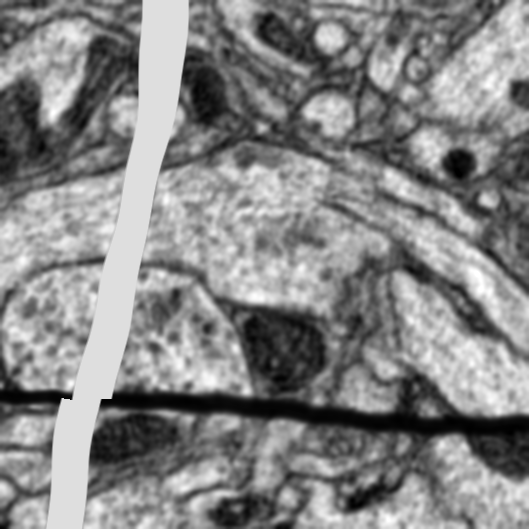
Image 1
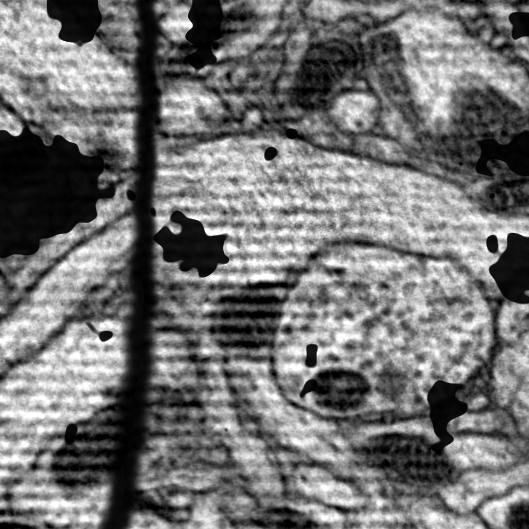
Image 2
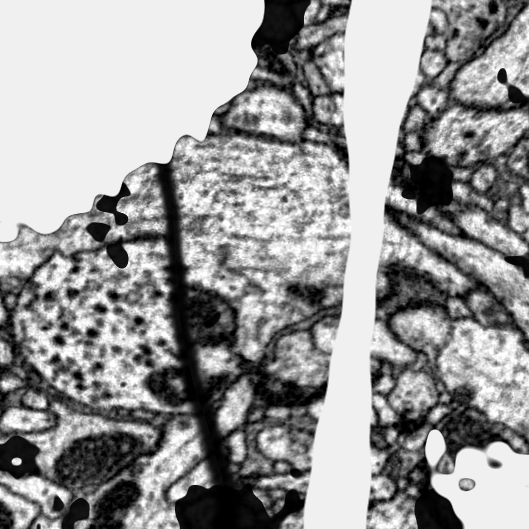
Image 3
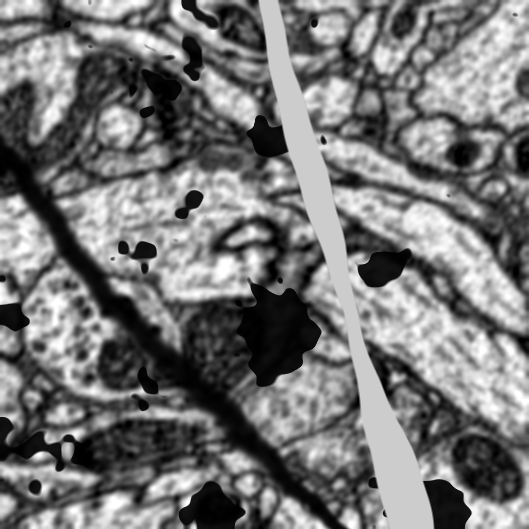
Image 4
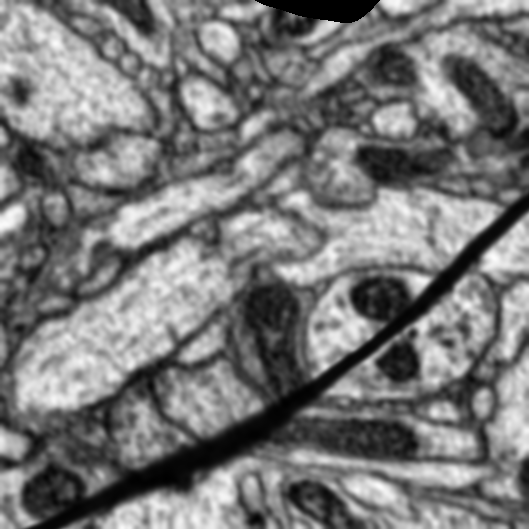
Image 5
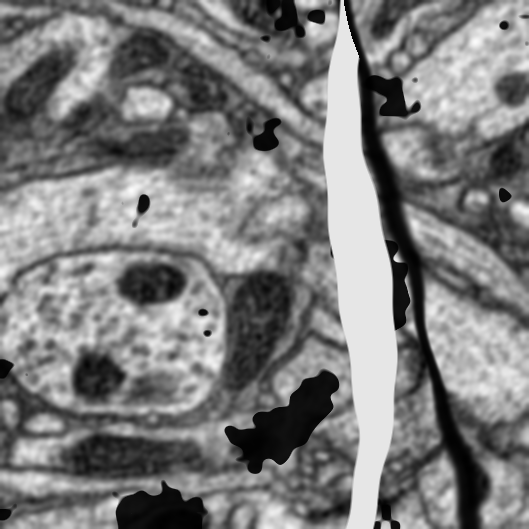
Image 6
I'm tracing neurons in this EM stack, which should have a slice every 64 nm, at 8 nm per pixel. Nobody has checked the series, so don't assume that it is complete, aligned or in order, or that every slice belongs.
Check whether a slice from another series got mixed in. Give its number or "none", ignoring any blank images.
none

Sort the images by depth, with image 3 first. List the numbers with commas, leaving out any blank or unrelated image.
3, 2, 1, 4, 6, 5

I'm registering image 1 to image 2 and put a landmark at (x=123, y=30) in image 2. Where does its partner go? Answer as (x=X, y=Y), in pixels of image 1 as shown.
(x=442, y=36)

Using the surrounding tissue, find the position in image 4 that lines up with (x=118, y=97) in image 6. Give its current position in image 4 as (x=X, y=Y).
(x=91, y=118)

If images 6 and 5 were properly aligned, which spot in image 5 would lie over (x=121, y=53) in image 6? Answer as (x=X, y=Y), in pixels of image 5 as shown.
(x=413, y=68)

